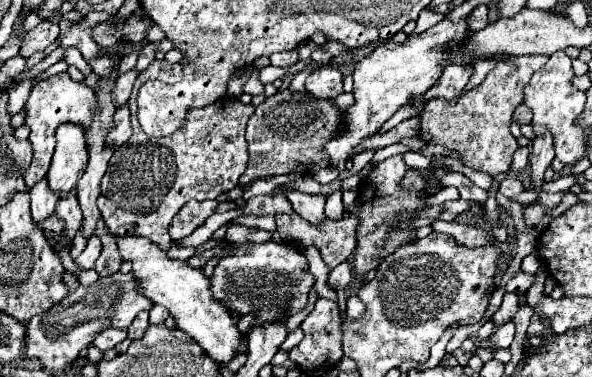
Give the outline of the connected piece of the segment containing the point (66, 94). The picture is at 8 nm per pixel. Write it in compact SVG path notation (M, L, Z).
M63 73L65 77L49 77L41 83L37 83L31 89L31 95L23 107L23 115L25 115L25 125L31 129L28 140L33 145L33 161L31 165L25 169L23 179L27 187L33 187L37 181L41 181L47 175L47 167L51 163L51 155L53 155L53 147L55 147L55 129L63 123L73 123L73 125L81 125L85 131L91 127L89 123L93 123L95 111L97 111L97 99L95 95L83 95L79 91L67 89L67 73Z

